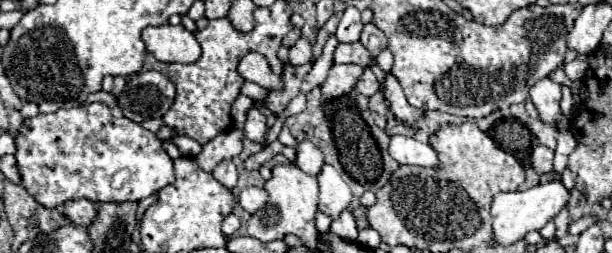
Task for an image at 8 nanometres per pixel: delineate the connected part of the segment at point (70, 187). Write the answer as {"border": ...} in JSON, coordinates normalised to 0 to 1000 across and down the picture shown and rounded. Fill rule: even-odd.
{"border":[[[173,411],[101,427],[88,451],[62,451],[59,466],[39,474],[26,538],[26,585],[36,735],[72,822],[95,822],[124,783],[141,783],[147,798],[225,798],[284,719],[281,625],[271,609],[265,561],[229,490],[203,458],[186,458]]]}

